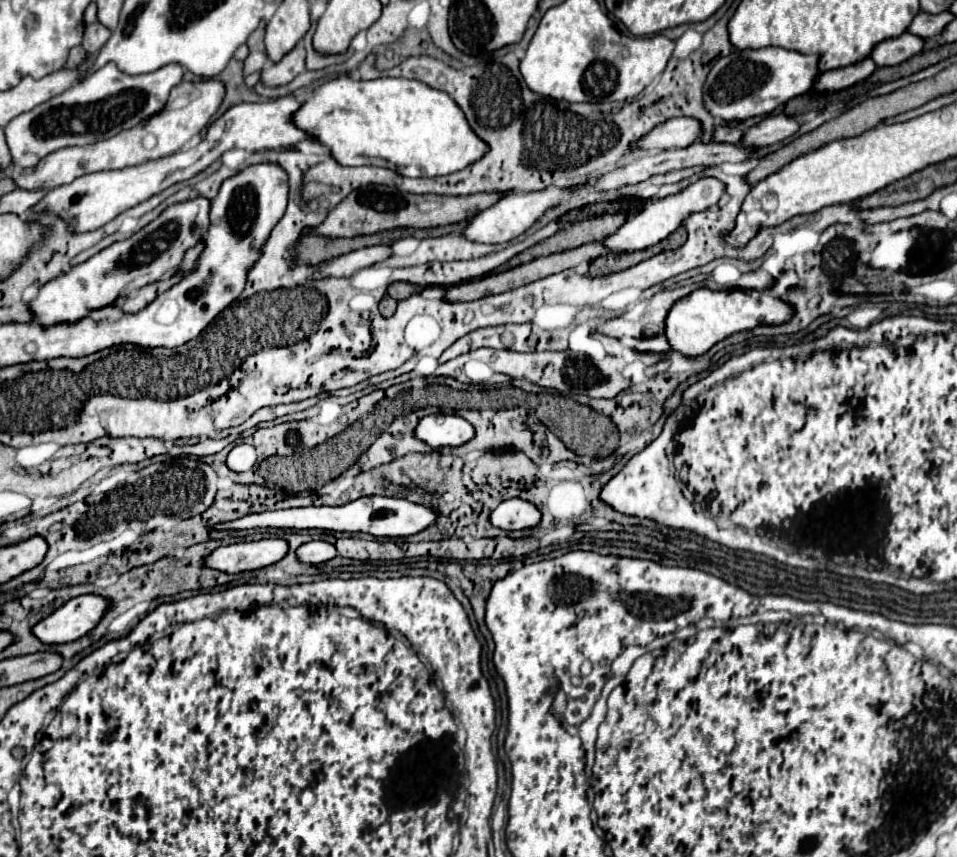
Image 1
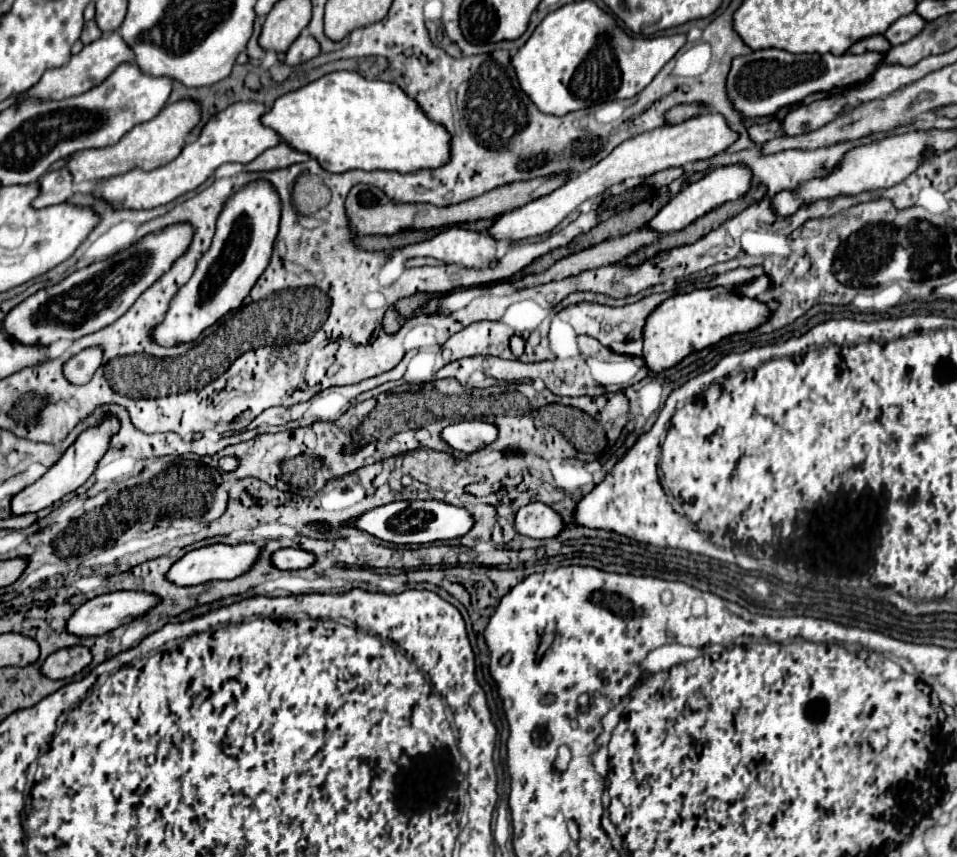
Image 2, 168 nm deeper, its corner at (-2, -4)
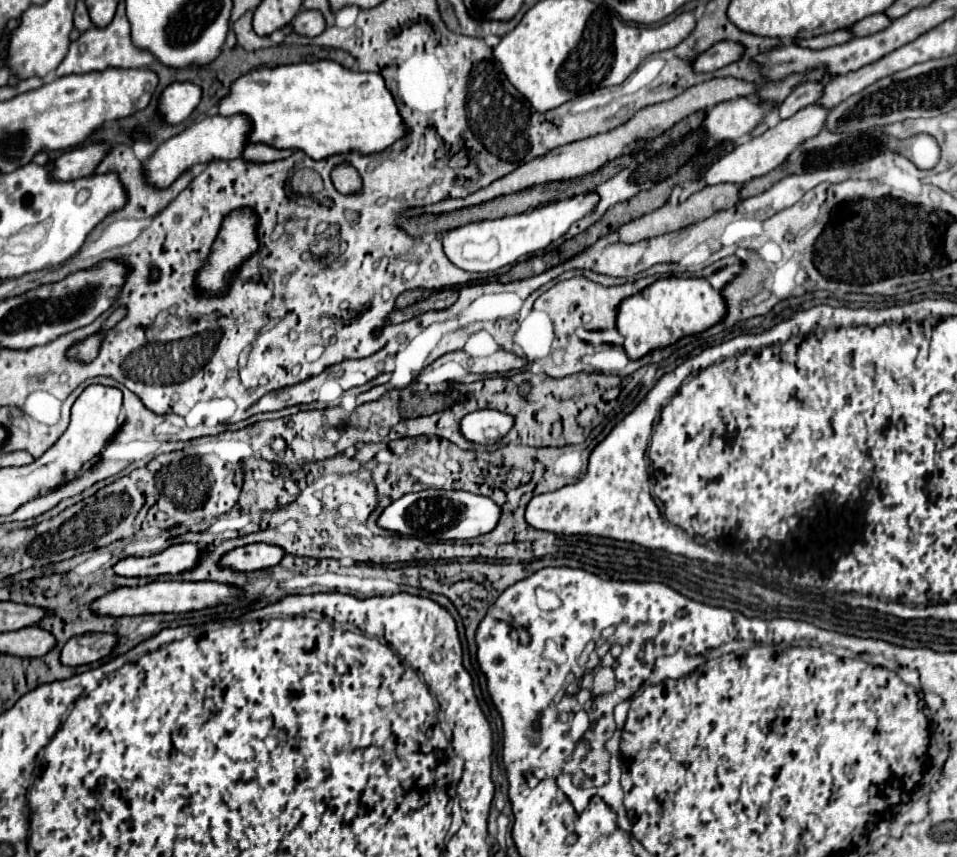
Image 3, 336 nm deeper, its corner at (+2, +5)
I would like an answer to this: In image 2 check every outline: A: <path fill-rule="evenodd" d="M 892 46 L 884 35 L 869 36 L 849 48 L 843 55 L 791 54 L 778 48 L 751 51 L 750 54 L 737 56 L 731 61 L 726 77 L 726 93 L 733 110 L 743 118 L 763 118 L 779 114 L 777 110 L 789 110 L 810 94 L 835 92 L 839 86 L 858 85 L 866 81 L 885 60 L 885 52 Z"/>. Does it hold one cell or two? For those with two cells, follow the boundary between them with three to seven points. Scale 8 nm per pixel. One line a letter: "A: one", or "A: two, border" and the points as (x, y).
A: two, border (883, 52), (867, 50), (859, 54), (848, 53)

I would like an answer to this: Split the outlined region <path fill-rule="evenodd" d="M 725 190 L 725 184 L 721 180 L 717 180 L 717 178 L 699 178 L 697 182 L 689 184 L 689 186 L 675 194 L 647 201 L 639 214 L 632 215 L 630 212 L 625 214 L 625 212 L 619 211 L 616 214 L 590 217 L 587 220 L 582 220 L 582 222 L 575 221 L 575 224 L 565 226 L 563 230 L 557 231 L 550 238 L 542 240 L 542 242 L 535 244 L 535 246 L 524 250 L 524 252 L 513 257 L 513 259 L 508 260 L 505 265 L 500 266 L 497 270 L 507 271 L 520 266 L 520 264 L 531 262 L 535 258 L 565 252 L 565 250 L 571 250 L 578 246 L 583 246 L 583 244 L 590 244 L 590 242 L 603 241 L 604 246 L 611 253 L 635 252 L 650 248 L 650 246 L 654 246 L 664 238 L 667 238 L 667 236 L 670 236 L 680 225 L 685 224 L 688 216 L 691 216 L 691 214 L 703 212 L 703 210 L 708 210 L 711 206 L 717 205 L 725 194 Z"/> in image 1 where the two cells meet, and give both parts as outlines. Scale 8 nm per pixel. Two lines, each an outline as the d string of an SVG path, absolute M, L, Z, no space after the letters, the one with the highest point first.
M704 177L699 178L697 182L689 184L689 186L675 194L647 201L639 214L631 214L615 234L611 234L611 236L602 240L603 244L611 253L635 252L650 248L650 246L654 246L670 236L680 225L685 224L691 214L703 212L703 210L708 210L711 206L717 205L725 194L725 190L725 184L721 180L714 177Z
M619 211L616 214L590 217L587 220L582 220L582 222L575 221L575 224L565 226L563 230L557 231L550 238L542 240L542 242L508 260L505 265L500 266L497 270L507 271L520 266L520 264L531 262L535 258L565 252L565 250L571 250L578 246L583 246L583 244L590 244L590 242L605 240L611 234L615 234L625 224L630 215L630 212L625 214L625 212Z

